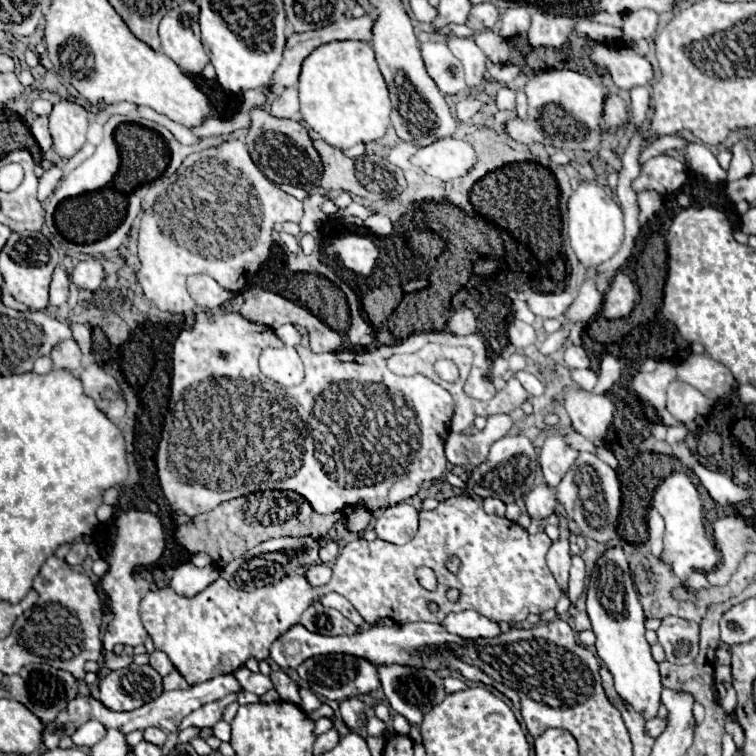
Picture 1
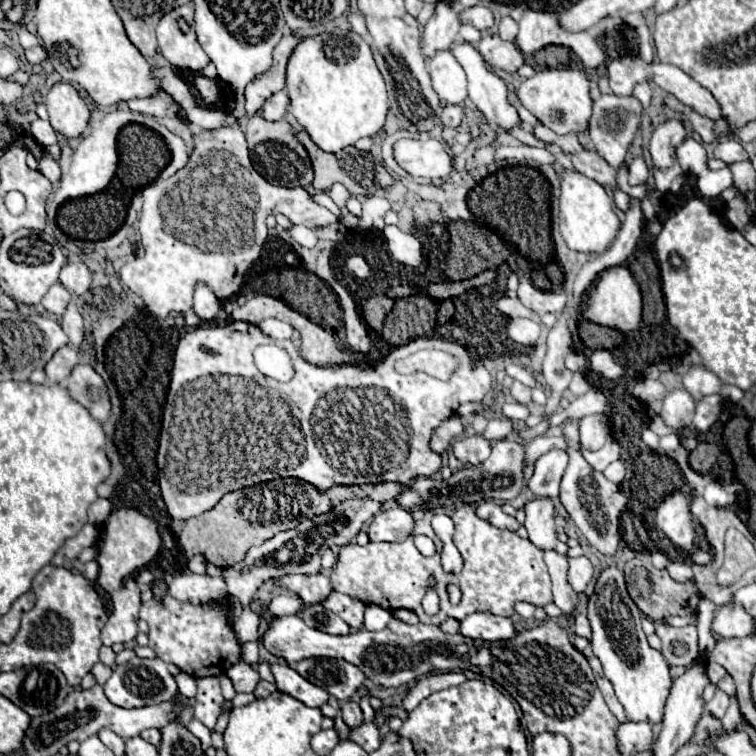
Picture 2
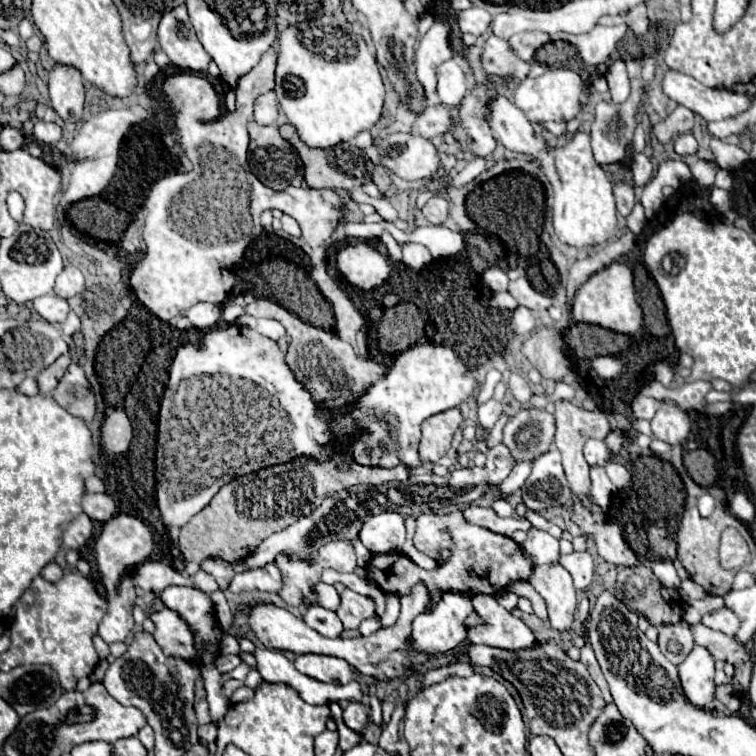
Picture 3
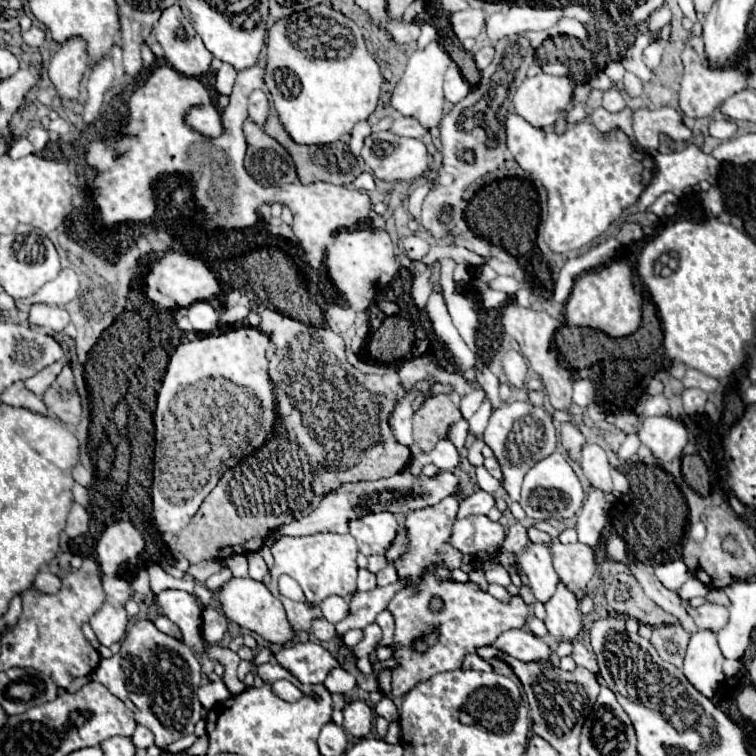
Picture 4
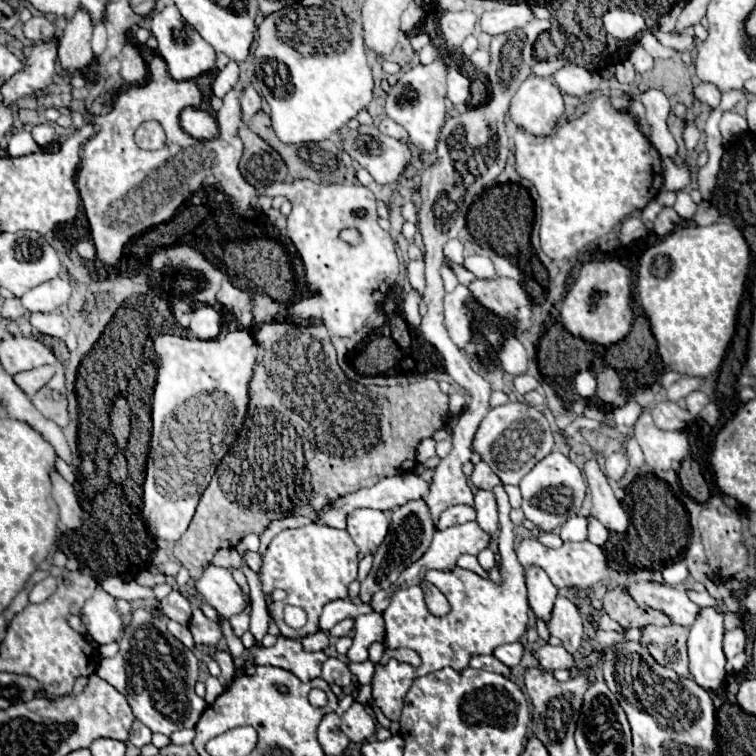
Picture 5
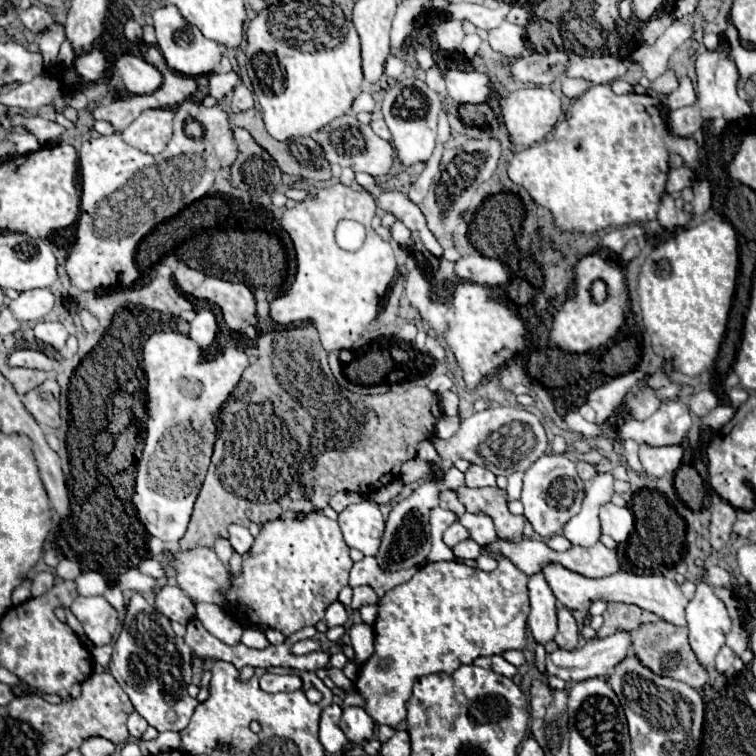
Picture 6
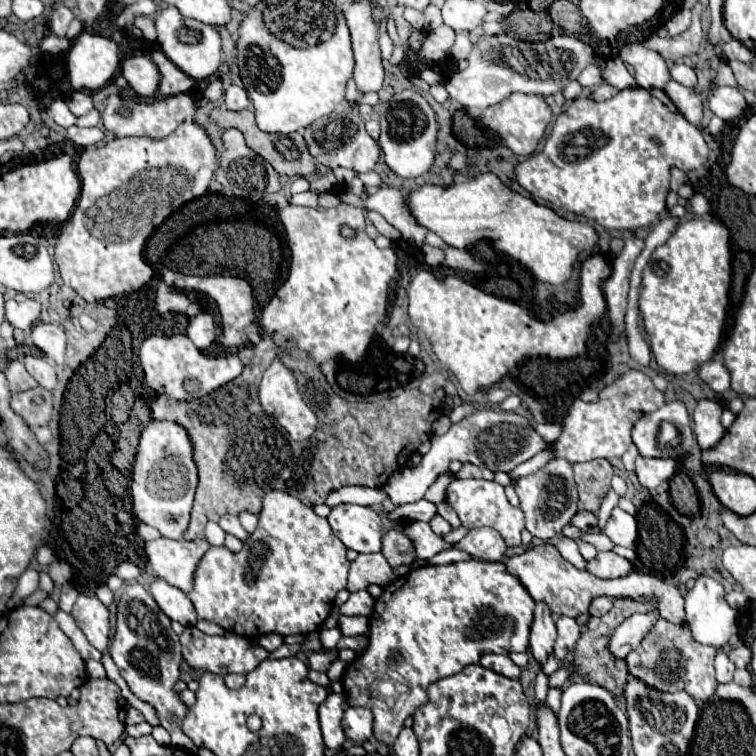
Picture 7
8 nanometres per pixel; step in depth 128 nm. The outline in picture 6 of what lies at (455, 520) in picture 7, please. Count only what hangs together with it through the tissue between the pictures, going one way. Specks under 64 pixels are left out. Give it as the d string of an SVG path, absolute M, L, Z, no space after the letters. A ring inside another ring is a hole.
M442 490L438 494L438 500L440 500L440 508L448 508L448 510L452 510L456 514L464 514L466 512L464 504L458 500L458 492L456 490Z

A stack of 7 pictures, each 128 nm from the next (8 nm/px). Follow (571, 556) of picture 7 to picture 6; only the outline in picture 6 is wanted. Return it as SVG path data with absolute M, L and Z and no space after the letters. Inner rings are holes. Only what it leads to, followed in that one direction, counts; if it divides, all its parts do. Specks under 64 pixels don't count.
M556 534L556 536L550 536L550 538L546 540L546 546L552 548L552 550L558 550L558 552L564 552L564 550L568 550L572 544L570 544L562 534Z

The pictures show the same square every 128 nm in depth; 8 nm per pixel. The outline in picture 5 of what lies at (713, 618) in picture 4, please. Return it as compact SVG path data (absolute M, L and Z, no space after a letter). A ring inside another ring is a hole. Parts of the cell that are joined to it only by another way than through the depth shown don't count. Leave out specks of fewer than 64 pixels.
M638 582L628 586L630 596L640 602L648 604L650 608L656 608L672 618L674 624L690 628L696 622L696 616L700 614L700 606L690 602L686 596L686 590L672 588L668 584L656 584L656 582Z

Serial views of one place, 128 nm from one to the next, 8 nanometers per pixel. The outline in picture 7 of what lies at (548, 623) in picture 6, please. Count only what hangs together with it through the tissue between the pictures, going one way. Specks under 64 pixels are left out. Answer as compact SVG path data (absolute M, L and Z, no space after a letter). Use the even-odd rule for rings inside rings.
M536 602L534 620L530 626L530 650L538 664L546 662L556 640L556 624L550 608L544 602Z

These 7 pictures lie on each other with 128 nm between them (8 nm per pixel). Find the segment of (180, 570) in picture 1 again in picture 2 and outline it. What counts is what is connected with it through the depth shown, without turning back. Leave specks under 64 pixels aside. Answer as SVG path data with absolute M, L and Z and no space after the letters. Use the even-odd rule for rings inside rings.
M185 570L171 578L168 583L168 593L176 600L200 604L204 600L222 600L226 596L226 584L220 576L194 574Z

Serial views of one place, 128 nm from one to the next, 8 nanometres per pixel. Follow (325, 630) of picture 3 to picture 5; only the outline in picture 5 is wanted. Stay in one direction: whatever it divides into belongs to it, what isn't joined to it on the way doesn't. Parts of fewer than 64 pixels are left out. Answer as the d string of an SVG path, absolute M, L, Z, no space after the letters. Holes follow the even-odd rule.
M318 630L316 634L306 636L306 638L302 640L302 644L304 644L304 650L308 650L308 652L324 650L324 648L328 646L328 634L326 634L326 632L322 632L322 630Z

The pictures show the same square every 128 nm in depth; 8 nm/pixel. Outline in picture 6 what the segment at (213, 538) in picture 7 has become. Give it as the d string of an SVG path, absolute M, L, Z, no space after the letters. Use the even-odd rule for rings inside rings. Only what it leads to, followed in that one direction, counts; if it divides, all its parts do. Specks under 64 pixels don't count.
M220 538L218 542L216 542L216 554L218 554L218 558L224 562L224 564L228 564L230 562L230 558L232 558L232 544L226 540L226 538Z

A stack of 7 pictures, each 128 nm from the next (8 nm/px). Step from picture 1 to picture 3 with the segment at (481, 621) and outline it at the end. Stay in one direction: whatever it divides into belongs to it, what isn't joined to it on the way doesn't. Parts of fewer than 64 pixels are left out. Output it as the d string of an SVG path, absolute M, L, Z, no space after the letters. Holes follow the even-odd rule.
M476 596L476 600L472 600L472 606L474 612L482 618L482 624L468 628L470 642L506 650L520 650L536 644L530 628L504 606L500 606L494 598Z

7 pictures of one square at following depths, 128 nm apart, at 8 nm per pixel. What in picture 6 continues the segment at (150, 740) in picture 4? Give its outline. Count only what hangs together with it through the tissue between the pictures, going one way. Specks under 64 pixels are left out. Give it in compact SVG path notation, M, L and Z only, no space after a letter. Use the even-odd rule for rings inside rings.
M132 712L130 718L128 718L128 732L130 732L130 736L140 740L142 734L146 732L146 728L148 728L148 722L138 712Z

